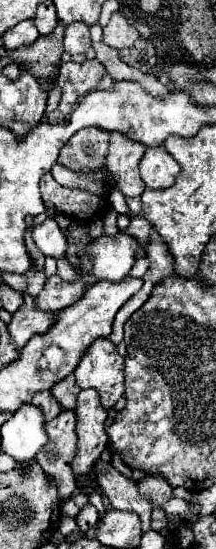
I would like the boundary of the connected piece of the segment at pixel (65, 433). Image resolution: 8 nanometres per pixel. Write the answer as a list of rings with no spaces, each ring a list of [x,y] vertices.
[[[62,410],[62,414],[46,424],[48,432],[48,444],[40,450],[36,456],[36,462],[42,466],[44,472],[53,477],[58,486],[58,496],[62,500],[68,500],[72,492],[76,490],[72,471],[72,460],[76,452],[76,414],[72,410]]]

